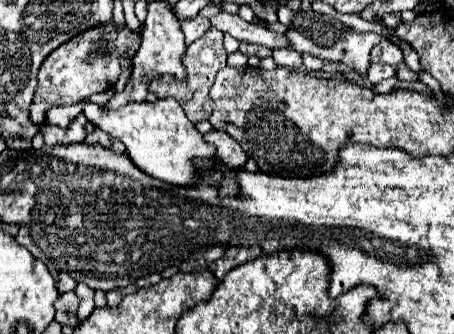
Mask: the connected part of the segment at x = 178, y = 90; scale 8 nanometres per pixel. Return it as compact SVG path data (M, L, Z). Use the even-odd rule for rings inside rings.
M212 28L202 38L192 42L188 46L188 50L186 50L184 66L188 70L188 82L176 82L172 76L160 76L160 78L150 82L150 92L154 92L158 98L168 98L168 96L176 98L182 104L182 108L184 108L184 112L186 112L186 116L188 116L188 120L192 124L196 124L200 120L206 120L210 116L210 112L212 112L210 86L214 84L214 76L218 74L218 70L226 66L226 56L228 54L226 54L226 50L222 46L222 32Z

